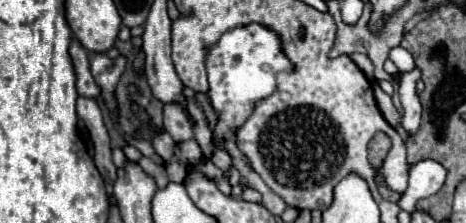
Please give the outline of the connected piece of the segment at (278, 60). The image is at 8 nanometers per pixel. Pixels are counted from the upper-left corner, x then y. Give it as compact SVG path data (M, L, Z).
M247 24L237 26L235 30L225 32L217 44L207 48L205 68L209 76L209 90L207 100L217 116L217 124L213 128L213 154L211 162L229 176L233 170L231 154L225 146L219 146L217 140L225 140L227 132L237 134L243 122L253 114L259 100L269 98L275 92L277 86L277 74L279 72L291 72L295 70L293 62L283 54L283 42L275 30L261 26L261 24Z

